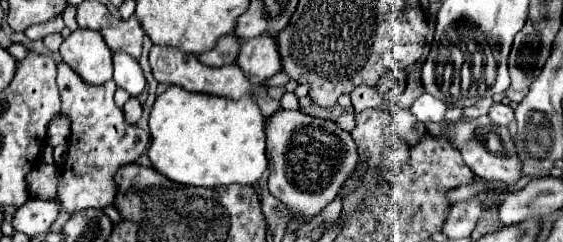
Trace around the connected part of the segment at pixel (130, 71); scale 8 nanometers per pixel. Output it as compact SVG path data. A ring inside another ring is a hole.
M115 66L113 80L119 88L125 88L131 98L137 98L147 86L141 66Z

